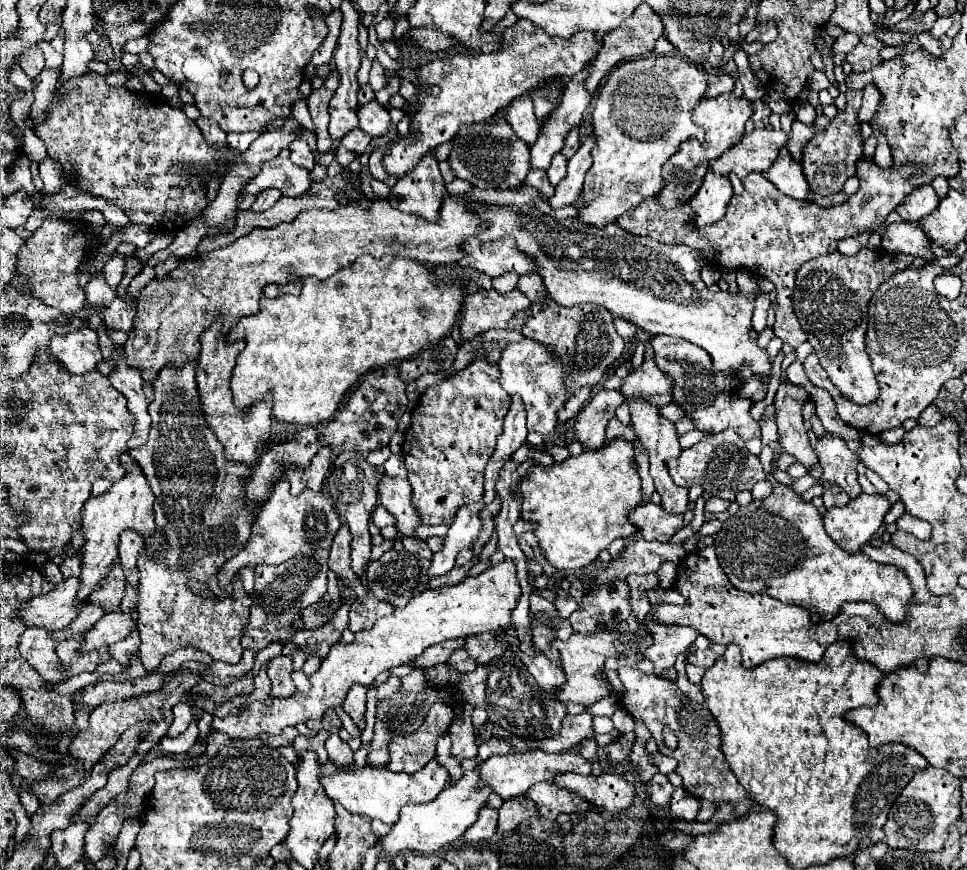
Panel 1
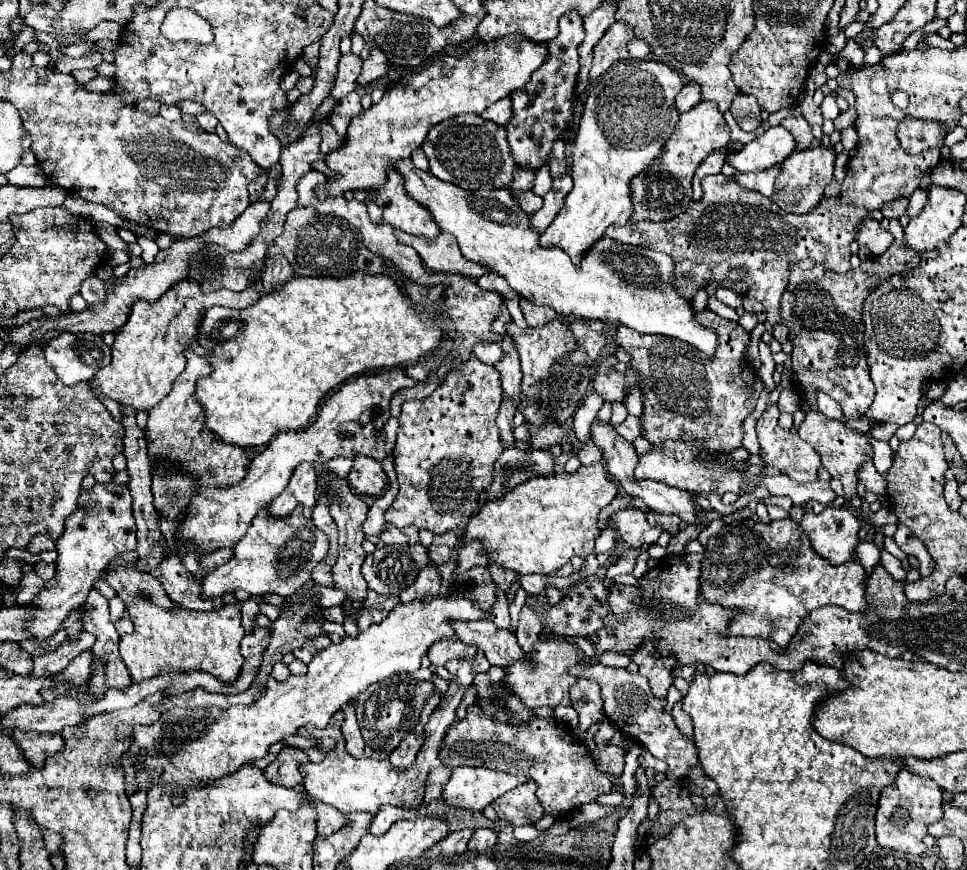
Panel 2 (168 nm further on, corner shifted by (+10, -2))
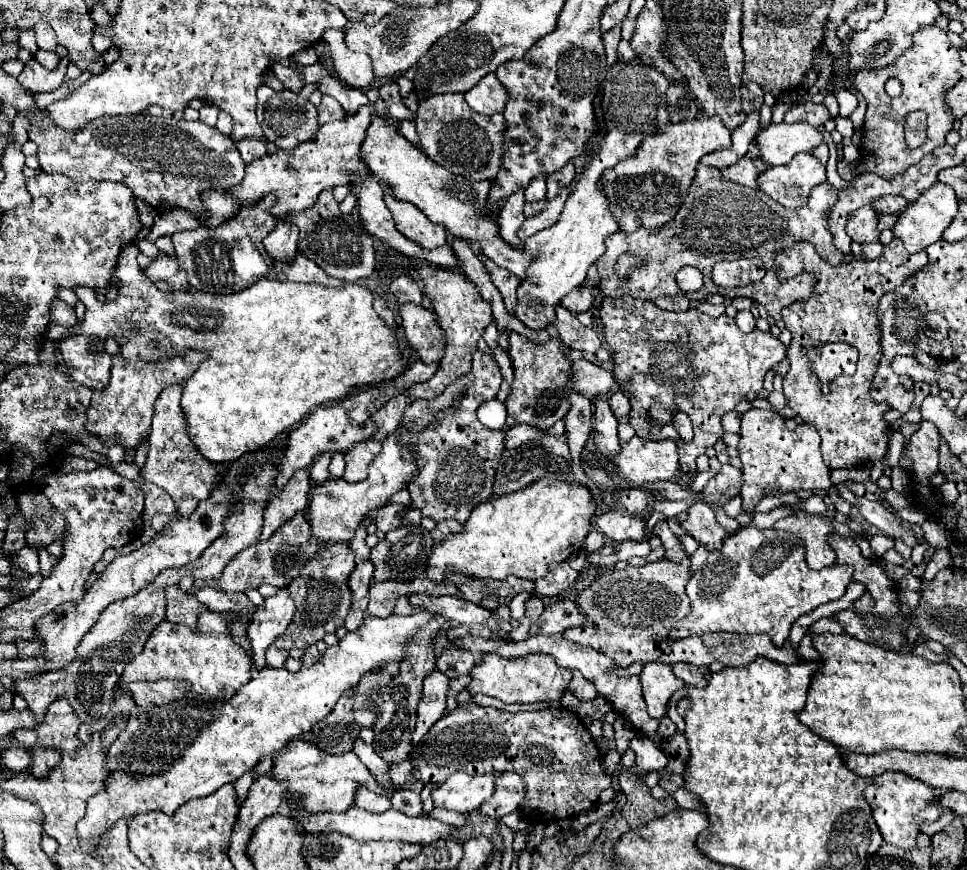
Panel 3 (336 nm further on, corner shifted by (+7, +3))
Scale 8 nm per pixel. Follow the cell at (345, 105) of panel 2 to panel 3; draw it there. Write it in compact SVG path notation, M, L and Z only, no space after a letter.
M322 96L322 104L318 106L318 122L320 124L328 124L332 120L344 120L344 108L340 106L340 102L336 102L336 98L332 96Z

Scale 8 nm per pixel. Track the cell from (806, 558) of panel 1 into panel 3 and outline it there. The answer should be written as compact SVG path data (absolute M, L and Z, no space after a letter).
M756 526L738 528L732 536L728 536L722 548L712 554L712 558L696 570L696 574L686 584L686 594L692 602L690 614L676 622L672 628L674 638L684 638L692 634L706 634L706 632L736 632L736 634L768 634L772 642L780 648L790 634L792 624L810 610L838 600L846 594L848 584L852 582L852 566L832 564L818 572L810 570L804 560L804 542L796 534L788 534L786 530L760 530Z

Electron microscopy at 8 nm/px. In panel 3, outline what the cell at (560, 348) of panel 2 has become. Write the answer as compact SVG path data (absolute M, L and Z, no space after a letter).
M510 334L510 360L514 364L514 384L512 394L506 400L508 414L518 422L538 426L548 430L558 420L566 418L570 410L570 400L566 390L572 390L572 360L568 358L572 350L560 342L560 338L550 338L544 344L536 344L524 334Z

